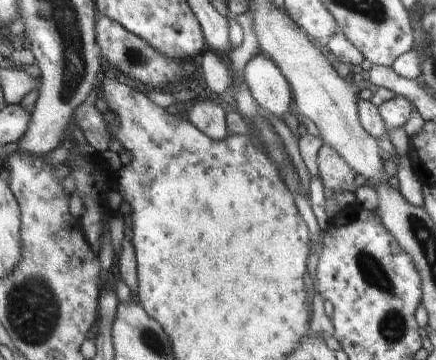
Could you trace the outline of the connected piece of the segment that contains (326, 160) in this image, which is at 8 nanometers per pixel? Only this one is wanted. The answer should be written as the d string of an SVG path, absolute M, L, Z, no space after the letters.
M322 144L317 153L319 177L323 187L332 192L351 191L357 189L354 179L358 175L329 145Z

